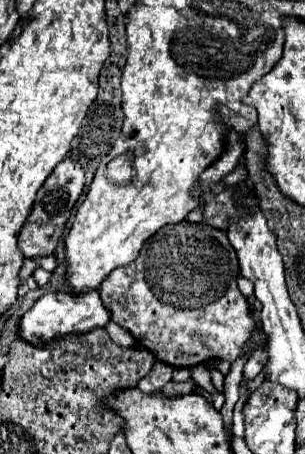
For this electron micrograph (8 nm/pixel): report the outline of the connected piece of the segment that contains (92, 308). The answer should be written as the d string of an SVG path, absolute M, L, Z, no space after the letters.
M88 291L82 295L72 295L72 293L46 293L42 295L34 307L24 313L22 323L20 323L20 337L26 339L32 345L46 345L50 343L54 337L62 337L62 335L70 335L70 333L88 333L92 329L98 327L106 327L108 321L112 319L108 307L104 307L100 293L98 291Z

